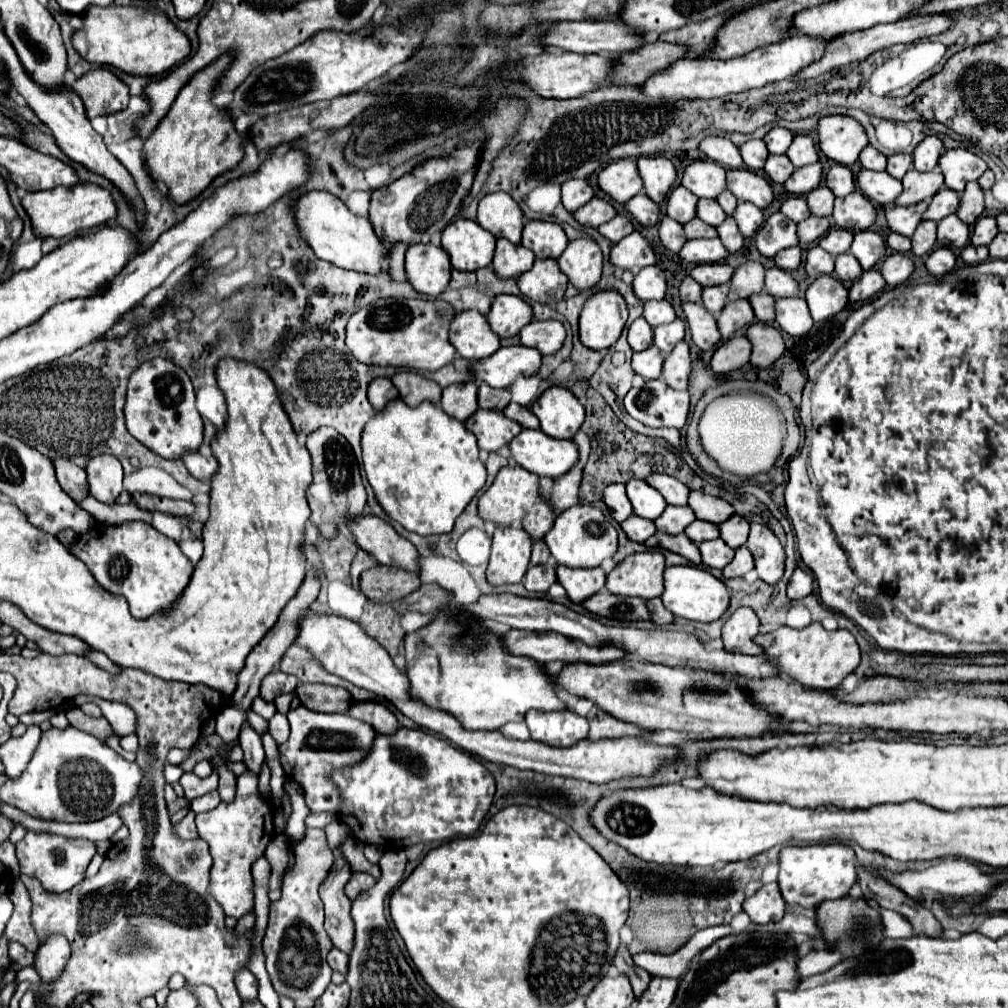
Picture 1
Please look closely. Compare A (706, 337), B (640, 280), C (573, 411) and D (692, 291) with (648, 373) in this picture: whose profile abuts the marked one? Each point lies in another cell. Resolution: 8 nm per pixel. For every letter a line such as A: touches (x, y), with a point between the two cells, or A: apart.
A: apart
B: apart
C: apart
D: apart

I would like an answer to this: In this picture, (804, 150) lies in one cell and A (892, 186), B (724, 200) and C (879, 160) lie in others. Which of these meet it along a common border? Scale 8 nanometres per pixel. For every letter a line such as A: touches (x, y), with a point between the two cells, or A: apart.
A: apart
B: apart
C: apart

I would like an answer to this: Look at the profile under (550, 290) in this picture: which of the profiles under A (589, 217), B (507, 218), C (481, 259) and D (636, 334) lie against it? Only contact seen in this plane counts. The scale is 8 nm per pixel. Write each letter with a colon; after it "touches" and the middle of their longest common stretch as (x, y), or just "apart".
A: apart
B: apart
C: apart
D: apart

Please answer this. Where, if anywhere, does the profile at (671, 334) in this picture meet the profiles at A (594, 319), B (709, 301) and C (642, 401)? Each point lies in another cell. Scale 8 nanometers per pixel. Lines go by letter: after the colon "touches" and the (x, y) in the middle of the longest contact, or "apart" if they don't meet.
A: apart
B: apart
C: apart

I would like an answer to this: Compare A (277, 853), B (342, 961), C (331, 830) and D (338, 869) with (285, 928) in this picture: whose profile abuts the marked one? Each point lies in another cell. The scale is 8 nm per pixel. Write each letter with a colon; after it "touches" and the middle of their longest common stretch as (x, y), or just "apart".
A: touches (287, 866)
B: touches (328, 961)
C: touches (326, 841)
D: touches (323, 902)

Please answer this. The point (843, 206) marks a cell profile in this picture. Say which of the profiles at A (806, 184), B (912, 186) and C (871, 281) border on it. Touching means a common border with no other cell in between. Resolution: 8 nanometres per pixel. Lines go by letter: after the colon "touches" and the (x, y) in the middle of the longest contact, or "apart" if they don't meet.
A: apart
B: apart
C: apart

